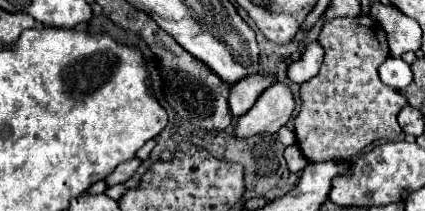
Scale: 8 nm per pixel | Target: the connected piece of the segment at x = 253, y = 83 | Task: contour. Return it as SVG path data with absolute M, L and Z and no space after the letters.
M256 73L254 77L244 77L242 81L236 81L230 89L230 111L234 117L244 115L250 111L250 107L256 103L256 99L262 95L266 87L270 87L276 81L274 75Z

